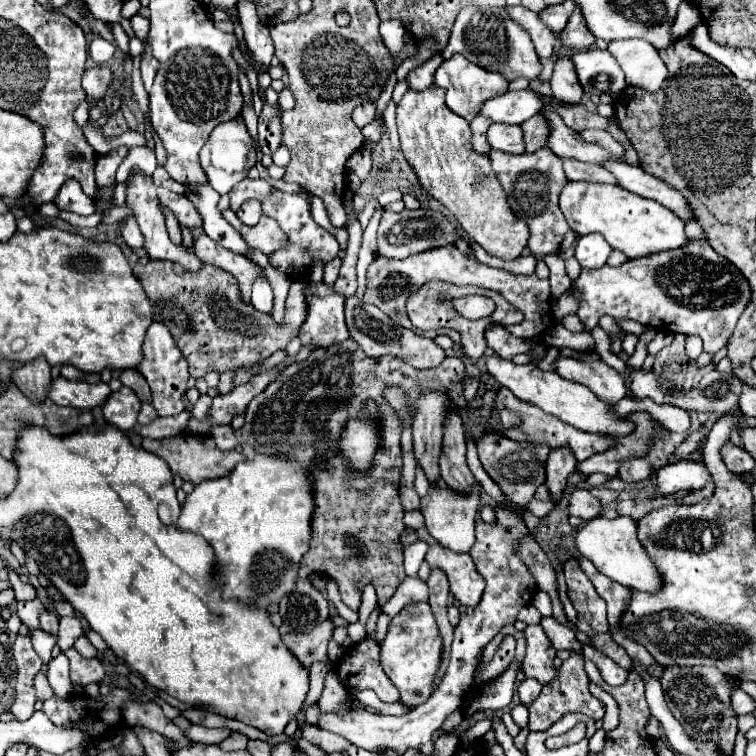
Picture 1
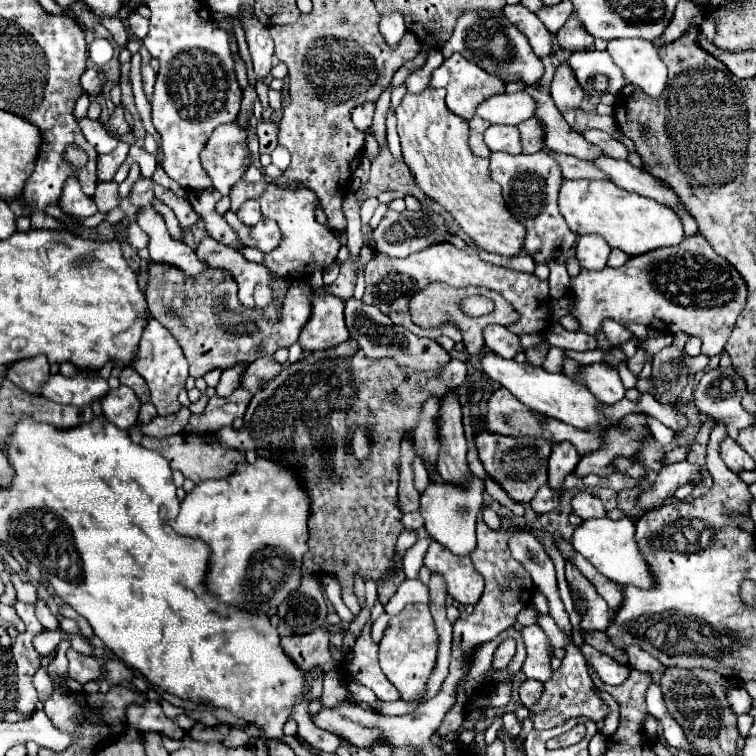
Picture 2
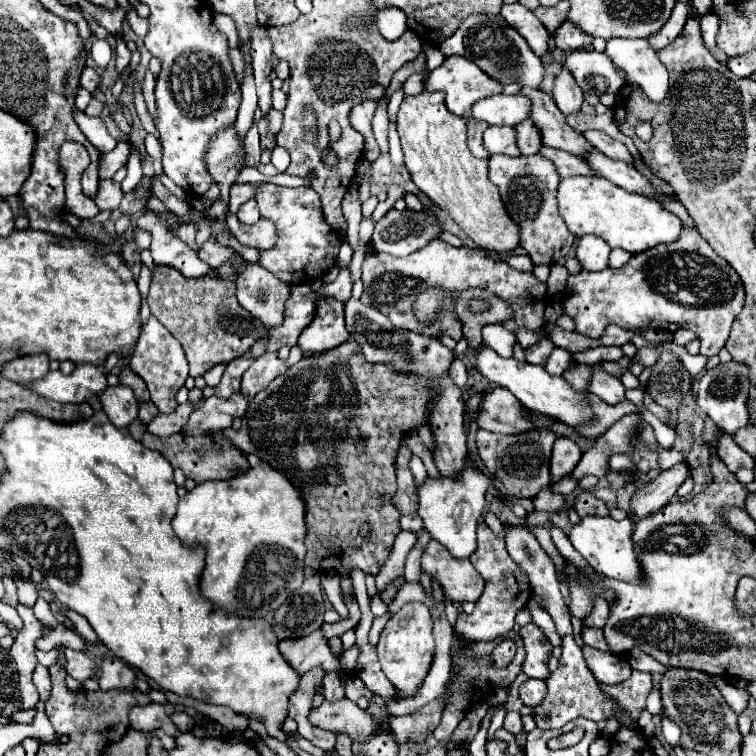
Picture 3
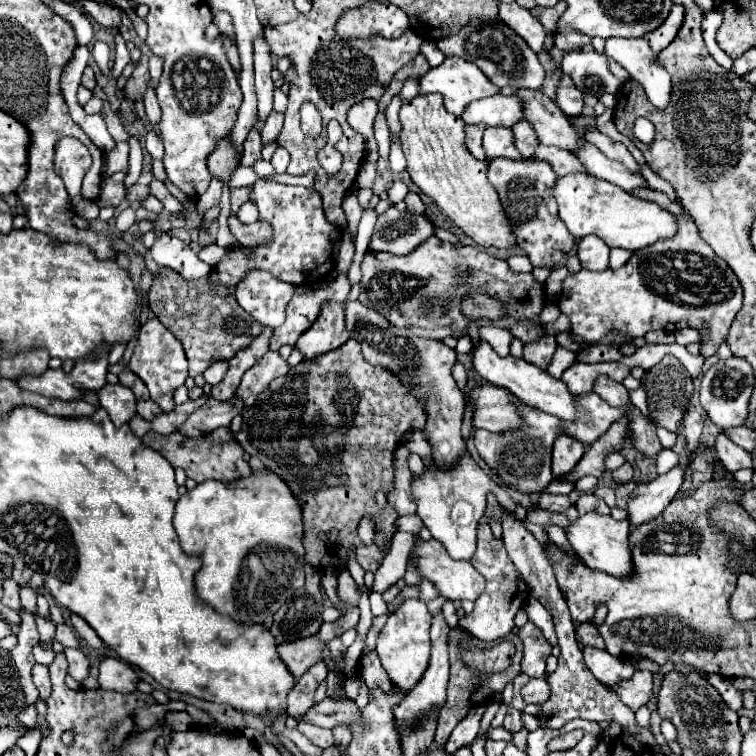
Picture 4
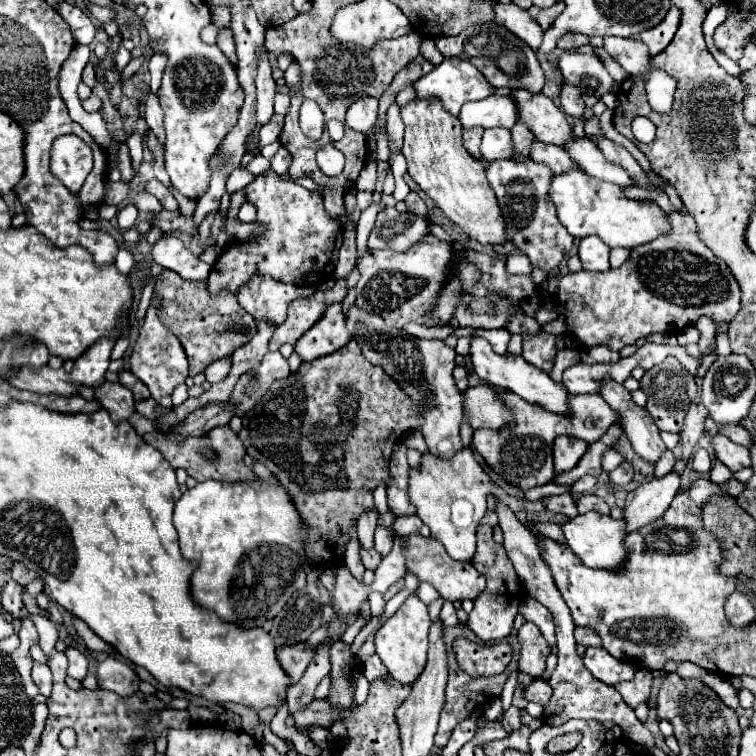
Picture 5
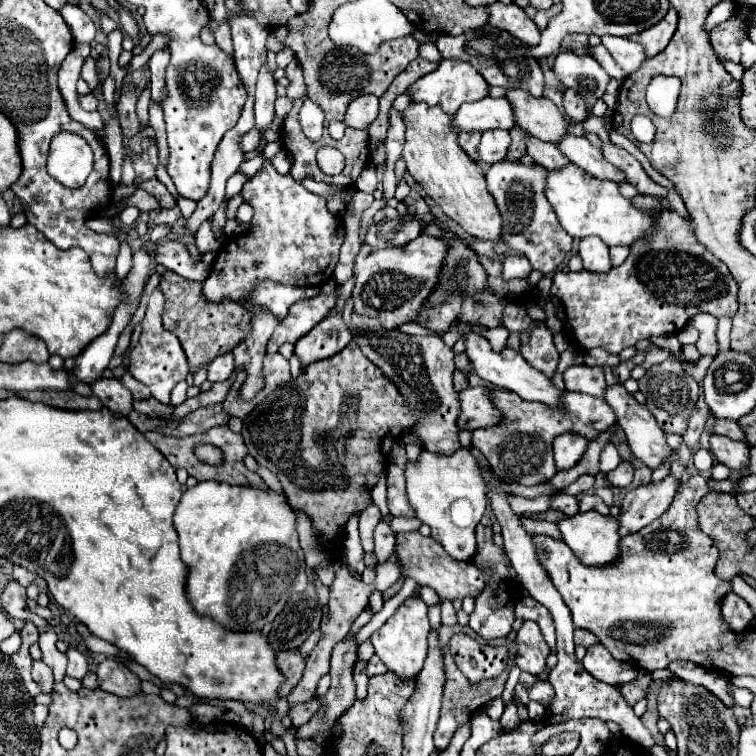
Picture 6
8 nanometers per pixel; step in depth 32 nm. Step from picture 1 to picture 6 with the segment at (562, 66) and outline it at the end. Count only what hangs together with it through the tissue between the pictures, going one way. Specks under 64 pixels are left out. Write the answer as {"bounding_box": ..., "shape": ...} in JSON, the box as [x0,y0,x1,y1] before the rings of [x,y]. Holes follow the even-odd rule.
{"bounding_box":[564,88,586,122],"shape":[[[574,88],[564,90],[564,112],[574,120],[574,122],[584,122],[586,120],[586,104],[578,96]]]}

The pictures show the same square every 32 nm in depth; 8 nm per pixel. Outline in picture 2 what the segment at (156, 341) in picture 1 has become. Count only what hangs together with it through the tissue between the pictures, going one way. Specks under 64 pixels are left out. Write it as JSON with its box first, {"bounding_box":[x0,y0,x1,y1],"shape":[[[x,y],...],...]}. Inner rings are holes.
{"bounding_box":[132,318,188,416],"shape":[[[154,318],[148,322],[148,326],[144,330],[140,350],[138,350],[138,360],[134,362],[132,368],[148,382],[148,388],[152,394],[152,404],[156,406],[158,416],[168,416],[182,408],[178,394],[184,390],[184,384],[188,378],[188,362],[186,362],[184,354],[180,352],[178,342],[172,338],[172,334]]]}

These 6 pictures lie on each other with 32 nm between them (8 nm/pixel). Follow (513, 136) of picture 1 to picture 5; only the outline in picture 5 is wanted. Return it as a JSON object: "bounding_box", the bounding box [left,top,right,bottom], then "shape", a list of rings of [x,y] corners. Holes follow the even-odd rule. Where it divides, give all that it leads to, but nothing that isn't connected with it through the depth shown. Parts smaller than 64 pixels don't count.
{"bounding_box":[482,128,530,162],"shape":[[[506,128],[484,130],[482,156],[484,156],[484,162],[494,162],[494,160],[500,160],[500,158],[514,158],[514,160],[520,162],[526,162],[530,159],[529,156],[514,154],[512,136],[510,136],[510,130],[506,130]]]}

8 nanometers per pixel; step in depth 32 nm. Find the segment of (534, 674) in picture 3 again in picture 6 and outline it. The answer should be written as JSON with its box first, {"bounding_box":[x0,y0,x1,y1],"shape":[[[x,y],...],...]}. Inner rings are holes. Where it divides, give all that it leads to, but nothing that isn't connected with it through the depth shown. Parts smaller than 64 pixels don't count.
{"bounding_box":[516,620,550,676],"shape":[[[526,620],[518,630],[516,642],[518,642],[518,658],[516,658],[518,668],[534,676],[542,674],[546,668],[546,658],[550,654],[550,648],[542,638],[538,624],[532,620]]]}

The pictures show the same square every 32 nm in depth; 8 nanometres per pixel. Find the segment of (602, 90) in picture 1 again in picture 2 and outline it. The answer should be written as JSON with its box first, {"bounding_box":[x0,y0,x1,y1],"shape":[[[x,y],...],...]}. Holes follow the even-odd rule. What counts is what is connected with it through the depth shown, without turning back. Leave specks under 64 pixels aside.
{"bounding_box":[568,50,626,96],"shape":[[[606,50],[574,52],[568,58],[568,62],[576,72],[578,84],[584,88],[588,96],[600,96],[602,92],[618,94],[626,86],[622,70],[616,66],[616,62]]]}

